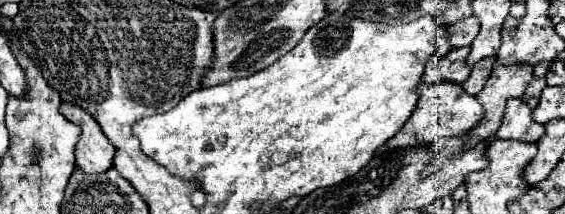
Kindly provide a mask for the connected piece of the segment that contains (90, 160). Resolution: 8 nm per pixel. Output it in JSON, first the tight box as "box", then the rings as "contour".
{"box":[60,103,116,173],"contour":[[[62,103],[60,113],[74,125],[82,127],[82,135],[80,135],[80,139],[76,143],[76,151],[74,151],[76,165],[86,173],[108,171],[112,167],[116,149],[108,141],[108,137],[102,133],[96,119],[90,113],[82,111],[82,107],[76,107],[70,103]]]}

